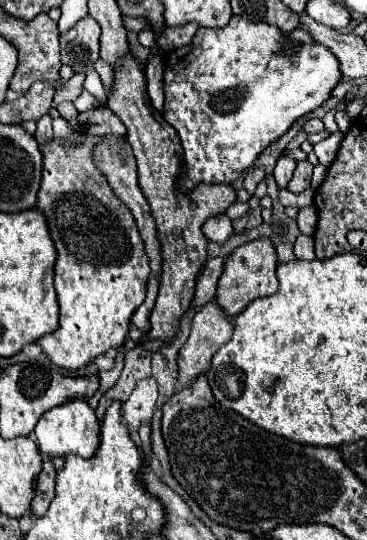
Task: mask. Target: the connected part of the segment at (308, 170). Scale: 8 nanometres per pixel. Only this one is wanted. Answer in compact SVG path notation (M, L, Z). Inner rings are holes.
M299 161L293 171L293 179L287 185L287 191L293 191L293 193L305 191L311 185L311 173L313 173L313 165L309 161Z

